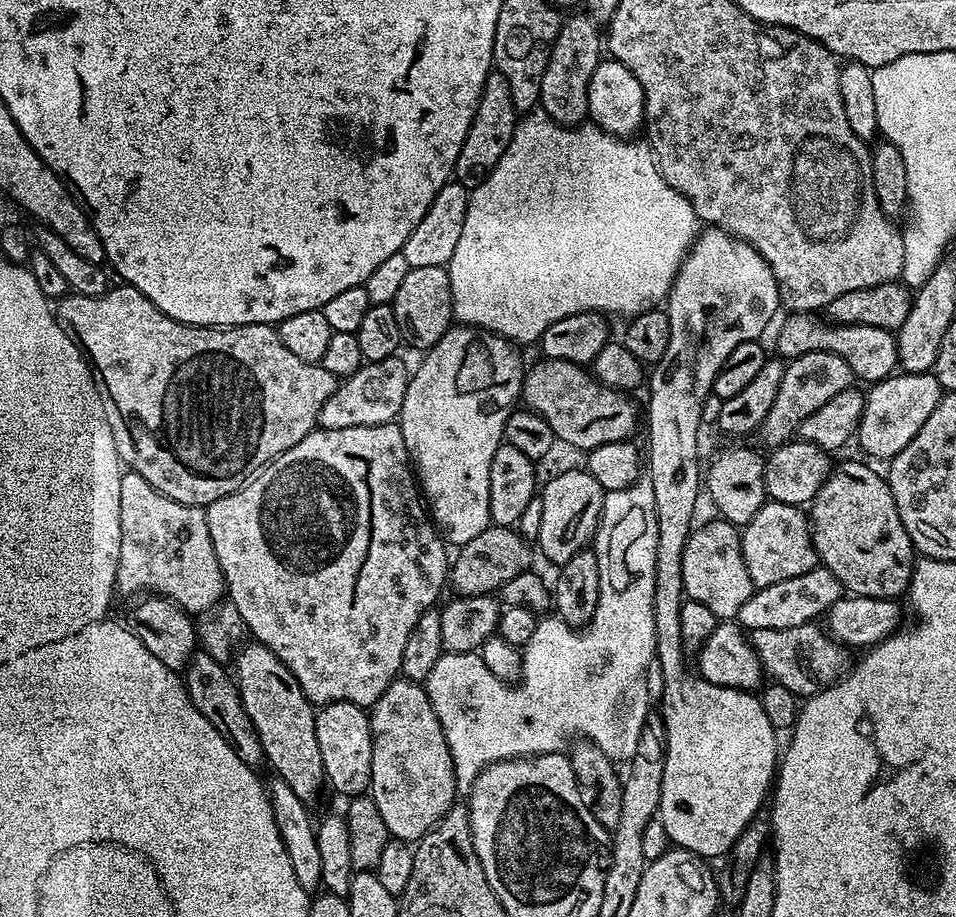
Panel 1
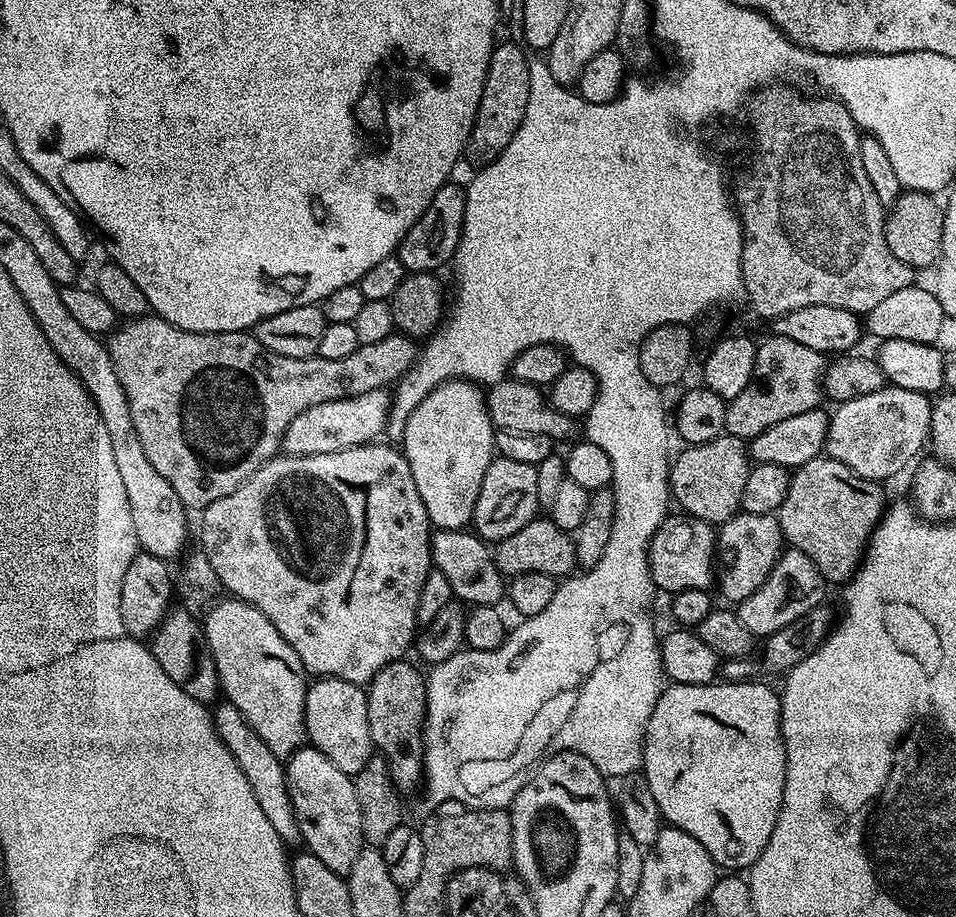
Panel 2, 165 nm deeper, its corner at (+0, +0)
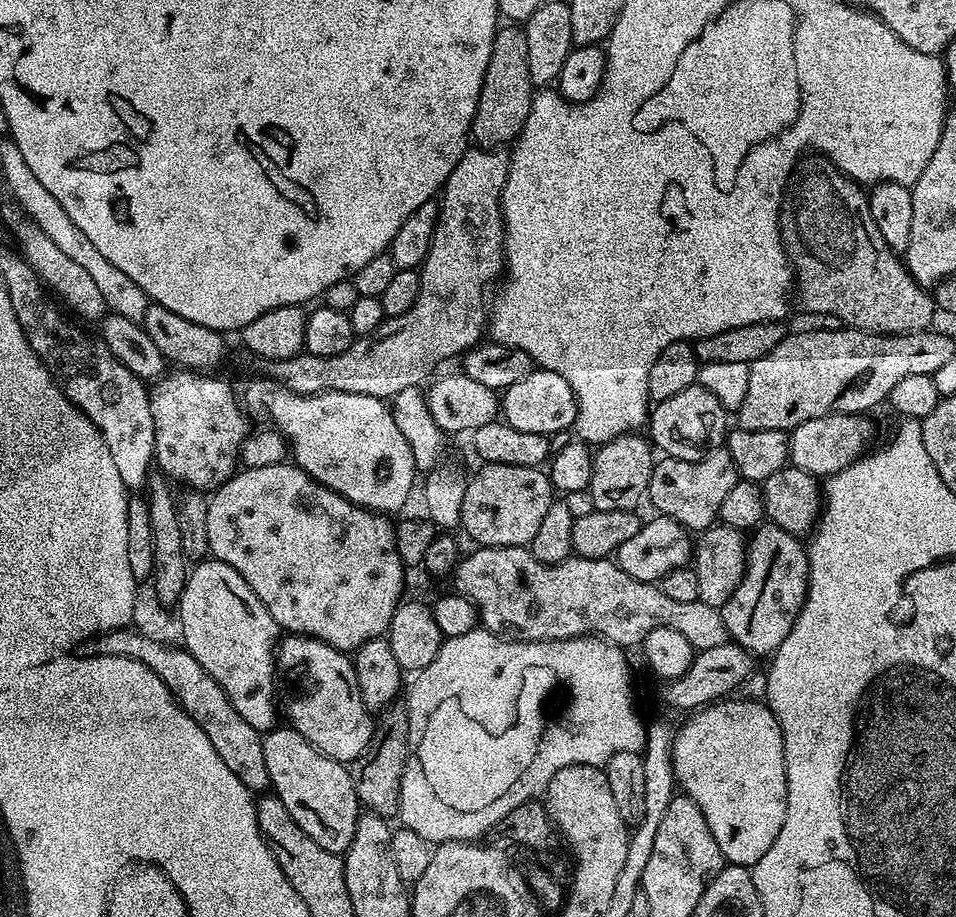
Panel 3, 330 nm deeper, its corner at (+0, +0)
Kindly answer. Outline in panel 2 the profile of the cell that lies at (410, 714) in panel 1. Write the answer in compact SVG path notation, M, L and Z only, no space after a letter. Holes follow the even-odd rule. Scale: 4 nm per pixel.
M401 658L382 666L378 674L367 685L369 730L373 749L388 762L388 773L392 776L394 786L401 790L419 789L424 774L424 725L428 714L428 685L425 673L419 672L408 658Z

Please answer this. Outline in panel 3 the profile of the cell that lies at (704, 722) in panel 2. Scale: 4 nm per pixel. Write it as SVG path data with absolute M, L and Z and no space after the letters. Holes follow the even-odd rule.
M728 698L723 702L717 702L715 704L707 705L699 710L693 711L692 716L685 722L681 728L675 729L672 738L672 775L675 783L678 785L679 791L683 795L689 796L691 800L698 806L698 810L702 810L702 814L706 818L706 826L710 826L710 834L714 834L714 842L718 842L718 850L722 853L728 864L742 864L745 866L751 866L758 862L758 858L762 858L762 854L766 854L766 850L770 850L770 846L774 842L774 838L778 838L778 830L782 830L782 822L786 822L786 806L788 805L788 779L786 778L786 762L784 761L784 731L778 726L778 718L774 718L774 714L769 710L767 703L761 702L760 704L756 700L732 700L736 698Z

